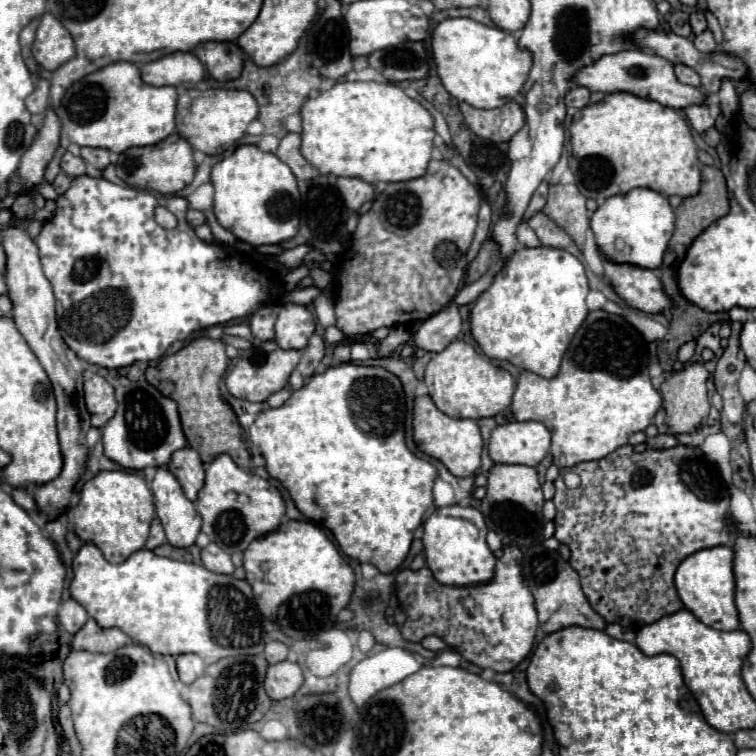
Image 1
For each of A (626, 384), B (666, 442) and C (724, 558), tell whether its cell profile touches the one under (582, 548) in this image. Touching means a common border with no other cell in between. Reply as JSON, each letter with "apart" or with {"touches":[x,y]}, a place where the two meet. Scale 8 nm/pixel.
{"A":{"touches":[595,459]},"B":{"touches":[662,449]},"C":{"touches":[683,560]}}

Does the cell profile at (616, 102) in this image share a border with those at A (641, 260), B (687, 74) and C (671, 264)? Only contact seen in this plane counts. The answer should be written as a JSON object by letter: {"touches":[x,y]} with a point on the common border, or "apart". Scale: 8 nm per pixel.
{"A":{"touches":[631,190]},"B":"apart","C":{"touches":[699,189]}}

